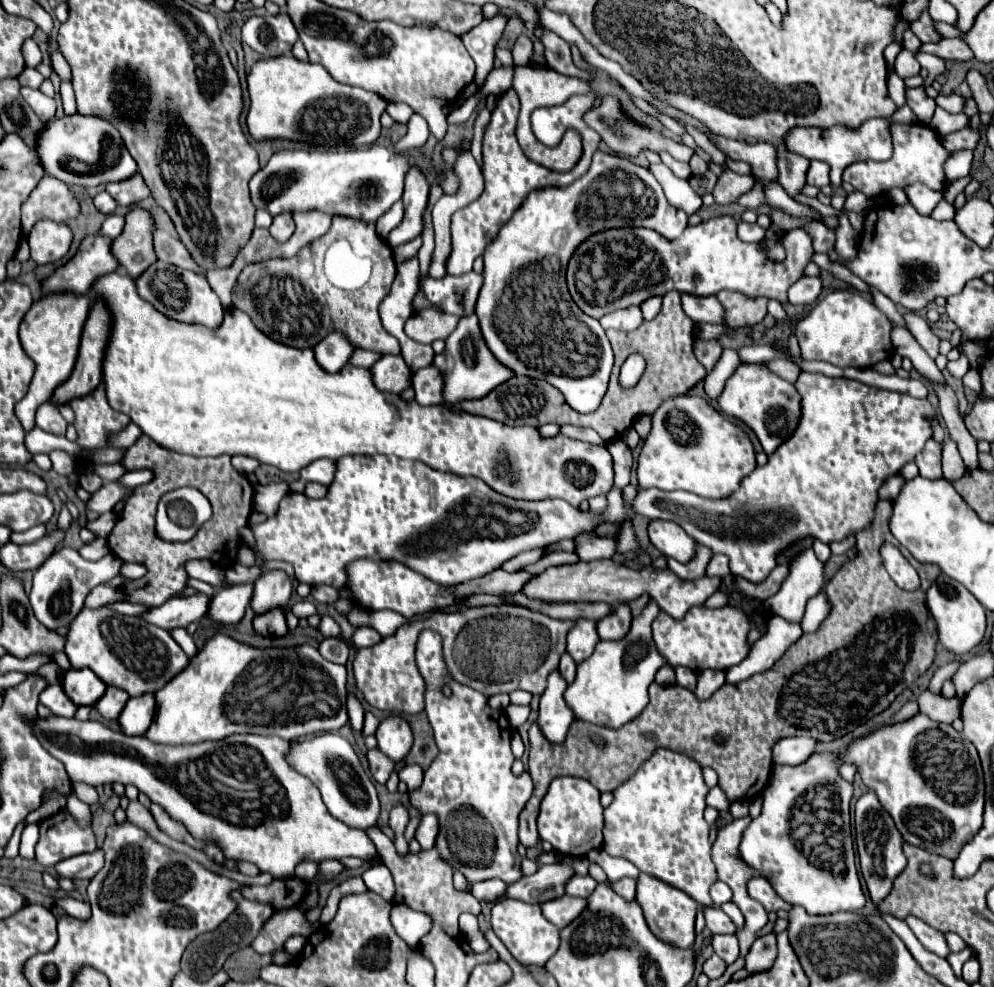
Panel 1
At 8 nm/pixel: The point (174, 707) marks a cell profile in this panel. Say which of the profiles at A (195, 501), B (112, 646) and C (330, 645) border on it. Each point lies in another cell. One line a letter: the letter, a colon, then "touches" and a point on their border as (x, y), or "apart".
A: apart
B: touches (174, 676)
C: touches (328, 659)

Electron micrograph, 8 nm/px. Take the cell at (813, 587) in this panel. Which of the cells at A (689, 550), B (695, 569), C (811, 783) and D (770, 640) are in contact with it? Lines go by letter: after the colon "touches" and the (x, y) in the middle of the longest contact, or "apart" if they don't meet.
A: apart
B: apart
C: apart
D: touches (783, 618)

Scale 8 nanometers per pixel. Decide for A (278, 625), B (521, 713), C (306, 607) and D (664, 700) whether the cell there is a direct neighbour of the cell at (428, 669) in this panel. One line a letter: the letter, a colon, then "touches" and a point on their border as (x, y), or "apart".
A: apart
B: touches (507, 718)
C: apart
D: touches (524, 805)

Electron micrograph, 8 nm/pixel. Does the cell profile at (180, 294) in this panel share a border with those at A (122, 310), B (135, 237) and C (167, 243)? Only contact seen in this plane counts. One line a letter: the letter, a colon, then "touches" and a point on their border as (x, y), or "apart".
A: touches (171, 317)
B: touches (145, 269)
C: touches (179, 267)

